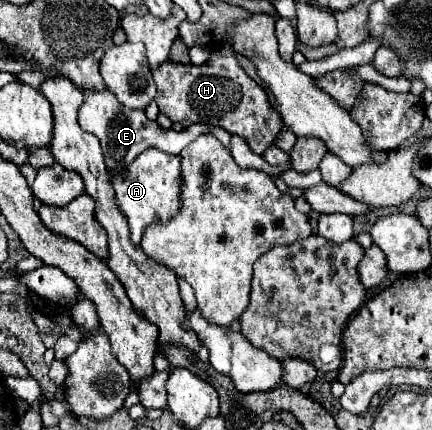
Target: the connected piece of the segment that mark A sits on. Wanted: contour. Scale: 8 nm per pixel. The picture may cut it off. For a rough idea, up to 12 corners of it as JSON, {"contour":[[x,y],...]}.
{"contour":[[145,150],[109,172],[115,204],[141,244],[181,208],[181,158]]}

